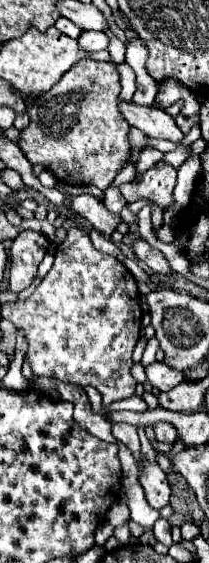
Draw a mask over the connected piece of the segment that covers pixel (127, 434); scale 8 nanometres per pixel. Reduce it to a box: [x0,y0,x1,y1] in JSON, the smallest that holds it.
[112,422,142,464]

